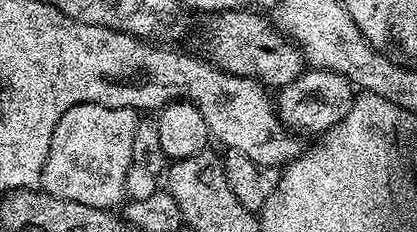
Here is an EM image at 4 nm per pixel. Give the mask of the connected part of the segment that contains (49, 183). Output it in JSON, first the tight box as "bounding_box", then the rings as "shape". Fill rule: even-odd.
{"bounding_box":[41,104,137,210],"shape":[[[78,104],[65,110],[65,114],[61,114],[61,122],[57,122],[53,130],[49,158],[45,158],[41,181],[42,191],[53,194],[57,198],[69,198],[69,202],[81,202],[84,206],[97,206],[111,210],[122,205],[127,196],[127,172],[132,165],[131,155],[136,123],[137,112],[133,108]]]}

